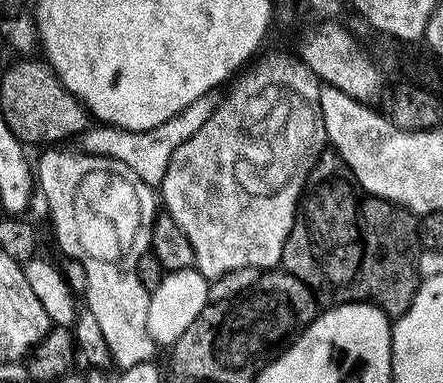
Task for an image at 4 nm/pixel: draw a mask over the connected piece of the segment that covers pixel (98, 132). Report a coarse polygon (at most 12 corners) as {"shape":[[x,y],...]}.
{"shape":[[221,97],[194,98],[150,130],[97,123],[82,152],[126,162],[137,180],[159,186],[174,150],[194,138]]}

